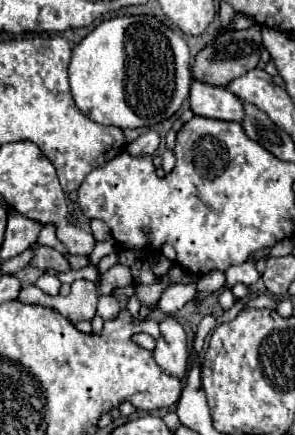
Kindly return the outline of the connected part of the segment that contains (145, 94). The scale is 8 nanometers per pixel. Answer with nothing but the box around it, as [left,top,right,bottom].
[69,16,191,128]

